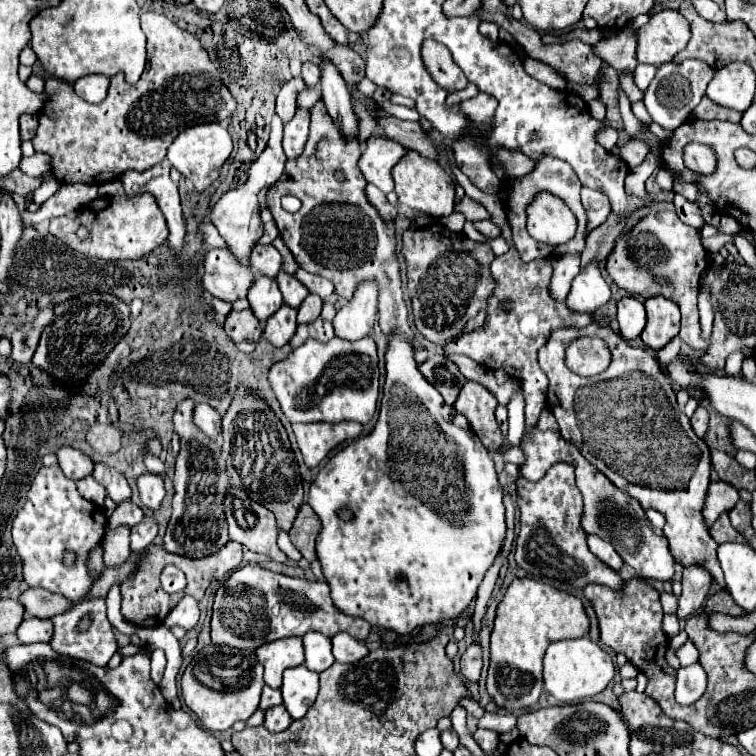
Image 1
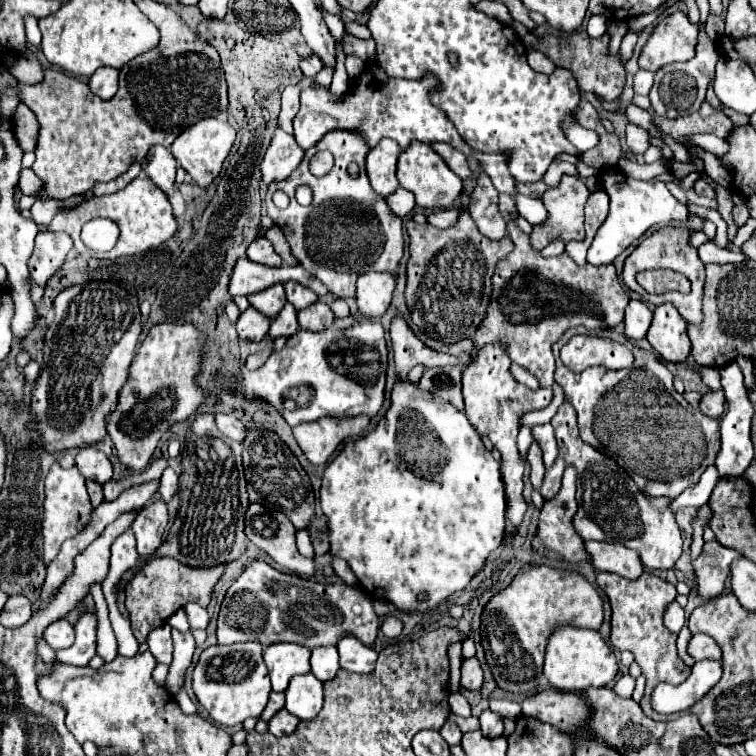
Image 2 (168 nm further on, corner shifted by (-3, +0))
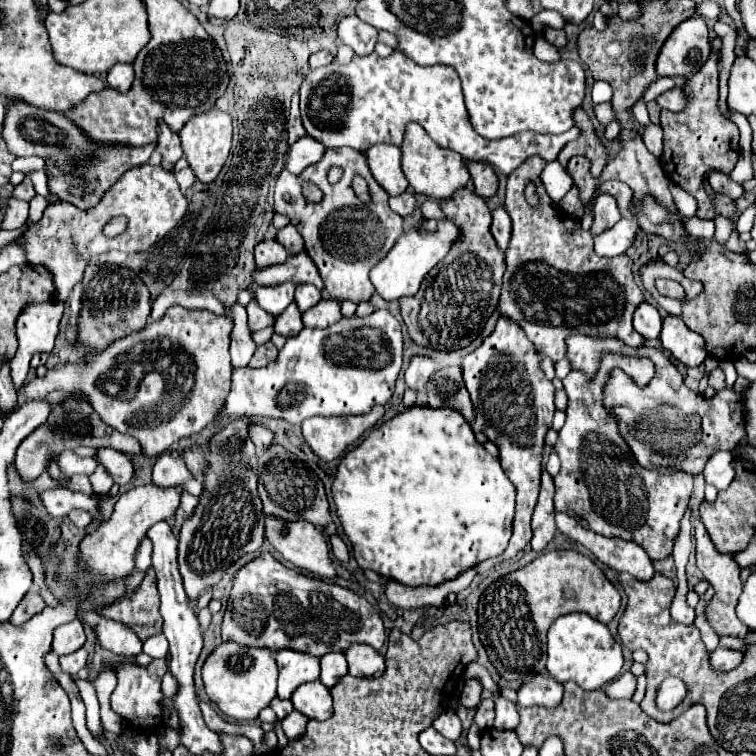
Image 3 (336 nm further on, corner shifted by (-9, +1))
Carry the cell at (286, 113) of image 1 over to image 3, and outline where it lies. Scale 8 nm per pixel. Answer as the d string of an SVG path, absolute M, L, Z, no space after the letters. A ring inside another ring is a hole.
M297 96L293 98L293 104L291 104L291 114L289 114L289 122L287 122L287 132L289 132L289 144L293 144L293 142L299 140L301 136L305 136L305 128L303 128L301 118L299 118L299 98L297 98Z

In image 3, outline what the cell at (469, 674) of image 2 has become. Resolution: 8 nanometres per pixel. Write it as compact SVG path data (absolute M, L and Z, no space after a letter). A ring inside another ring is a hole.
M469 678L465 680L465 688L461 692L461 704L467 706L467 708L473 708L473 706L479 706L481 702L481 682L477 678Z

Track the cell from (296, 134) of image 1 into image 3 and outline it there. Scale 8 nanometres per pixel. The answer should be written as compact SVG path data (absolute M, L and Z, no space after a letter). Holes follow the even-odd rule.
M373 52L363 58L353 56L345 66L333 62L309 70L299 94L303 126L307 134L319 140L325 148L349 146L367 152L381 142L401 146L407 124L417 122L439 146L451 148L463 158L487 162L503 174L511 174L529 156L543 156L547 162L555 160L567 142L581 136L581 128L573 126L557 136L519 132L503 140L487 140L471 128L457 72L451 66L419 66L413 60L407 60L401 52L393 52L387 58L379 58Z

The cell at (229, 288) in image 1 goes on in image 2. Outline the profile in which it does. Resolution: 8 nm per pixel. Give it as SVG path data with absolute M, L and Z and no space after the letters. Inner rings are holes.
M239 259L237 261L237 265L233 269L229 293L231 295L251 295L251 293L263 291L263 289L267 289L275 283L285 283L289 279L309 287L319 297L327 295L325 285L321 285L321 281L317 281L301 265L295 265L295 267L289 267L289 265L267 267L267 265L261 265L261 263L253 263L249 259Z

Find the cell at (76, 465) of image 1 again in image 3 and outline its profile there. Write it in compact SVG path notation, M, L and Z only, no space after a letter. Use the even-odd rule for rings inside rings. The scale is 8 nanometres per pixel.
M99 448L95 458L113 476L115 484L123 486L123 484L131 482L131 478L133 478L133 464L131 464L127 454L119 452L119 450L113 450L113 448Z

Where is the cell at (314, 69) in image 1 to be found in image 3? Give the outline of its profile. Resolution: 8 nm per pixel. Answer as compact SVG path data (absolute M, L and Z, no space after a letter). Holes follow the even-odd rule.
M321 50L310 55L309 64L312 68L319 68L331 64L333 59L334 56L331 53L325 50Z

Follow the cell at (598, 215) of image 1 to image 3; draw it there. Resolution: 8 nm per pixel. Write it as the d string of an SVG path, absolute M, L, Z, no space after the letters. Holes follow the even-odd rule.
M599 194L595 198L595 206L593 206L593 224L591 224L591 234L597 236L601 234L603 230L611 228L613 224L619 222L619 206L615 202L613 196L609 194Z

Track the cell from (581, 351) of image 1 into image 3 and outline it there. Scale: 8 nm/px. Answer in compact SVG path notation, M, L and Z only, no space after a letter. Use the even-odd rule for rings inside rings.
M603 354L599 370L593 378L581 370L567 374L563 380L569 398L565 410L567 420L559 430L559 440L555 444L561 460L561 470L553 478L555 510L569 514L583 528L597 534L637 542L651 560L665 560L671 556L675 540L681 532L681 520L693 492L693 478L683 472L659 474L637 464L633 452L619 436L615 420L603 412L603 384L611 368L625 370L641 386L653 376L653 362L649 358L617 354Z

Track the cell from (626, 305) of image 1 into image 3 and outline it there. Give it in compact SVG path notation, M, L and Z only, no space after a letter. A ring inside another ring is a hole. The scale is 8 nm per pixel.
M641 302L633 314L633 326L645 340L657 338L661 332L661 316L657 308L649 302Z

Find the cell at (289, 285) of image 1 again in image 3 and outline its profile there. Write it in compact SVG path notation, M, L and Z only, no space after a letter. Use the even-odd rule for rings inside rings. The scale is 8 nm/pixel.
M299 284L295 290L295 302L301 312L315 306L321 300L321 292L313 284Z

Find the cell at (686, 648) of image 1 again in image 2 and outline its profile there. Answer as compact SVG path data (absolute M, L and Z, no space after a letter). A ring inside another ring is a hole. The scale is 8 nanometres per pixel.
M695 633L689 645L689 653L699 661L699 659L721 659L721 649L719 645L705 633Z

